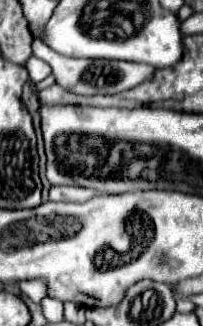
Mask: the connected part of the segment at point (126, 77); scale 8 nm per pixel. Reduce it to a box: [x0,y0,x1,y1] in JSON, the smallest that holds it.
[32,39,154,95]

